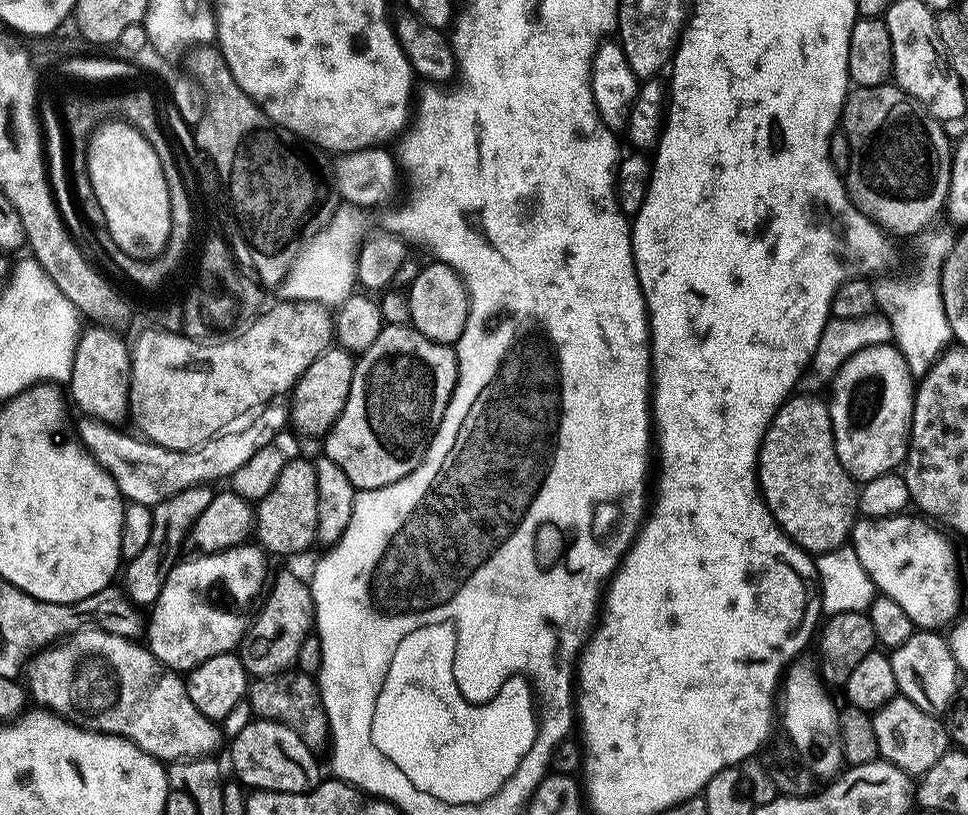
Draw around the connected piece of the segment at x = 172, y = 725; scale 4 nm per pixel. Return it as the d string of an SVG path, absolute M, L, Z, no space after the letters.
M103 632L100 640L92 640L99 654L112 656L116 660L116 668L120 668L120 676L124 680L96 680L96 684L88 684L88 700L84 700L84 708L96 708L96 712L108 712L108 716L96 716L100 724L92 731L104 732L108 735L121 736L139 746L149 756L161 762L179 762L184 759L203 759L213 755L224 742L221 727L213 720L206 718L190 701L187 683L177 673L167 669L147 647L126 640L122 636L111 636Z

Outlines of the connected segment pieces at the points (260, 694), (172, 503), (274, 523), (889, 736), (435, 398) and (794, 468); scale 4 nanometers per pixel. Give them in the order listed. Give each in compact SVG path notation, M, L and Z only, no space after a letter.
M295 674L287 678L256 678L249 683L247 701L257 720L269 720L286 726L302 738L302 742L313 753L319 748L327 749L330 744L328 715L320 697L320 685L311 675Z
M208 486L183 488L178 494L166 498L152 508L150 542L146 542L146 550L142 550L142 554L138 554L138 558L129 561L123 569L125 572L122 588L128 599L134 604L151 606L159 600L160 591L170 570L176 567L181 559L180 547L183 546L184 540L186 544L198 514L202 514L202 510L206 510L206 506L210 506L213 495L213 489Z
M293 458L278 474L278 482L262 498L254 508L254 536L257 536L259 547L265 553L277 552L280 556L292 556L295 552L304 552L311 544L317 543L316 527L318 526L318 478L316 477L316 466L311 459L300 460Z
M896 695L886 706L872 716L874 734L878 737L878 750L883 759L909 774L923 774L950 750L948 729L939 715L922 710L910 698Z
M389 324L381 328L378 338L374 338L374 346L370 346L366 351L359 353L358 359L355 361L352 370L352 381L350 382L350 394L346 398L346 406L340 411L340 416L333 422L331 428L328 429L323 437L323 455L328 456L330 462L334 462L334 466L338 466L338 470L342 470L342 474L346 474L346 478L350 478L352 485L361 492L374 490L382 486L390 486L394 482L406 478L406 474L413 472L420 465L420 461L423 460L424 450L428 446L428 441L432 439L436 432L436 427L442 422L442 414L446 414L446 406L450 402L455 385L456 354L449 345L427 340L422 333L411 326Z
M793 394L781 404L779 412L766 430L764 441L760 443L758 461L760 495L768 503L769 510L787 536L809 554L823 554L845 547L852 535L852 526L858 519L857 481L842 466L836 453L828 404L816 399L820 398L812 394Z

